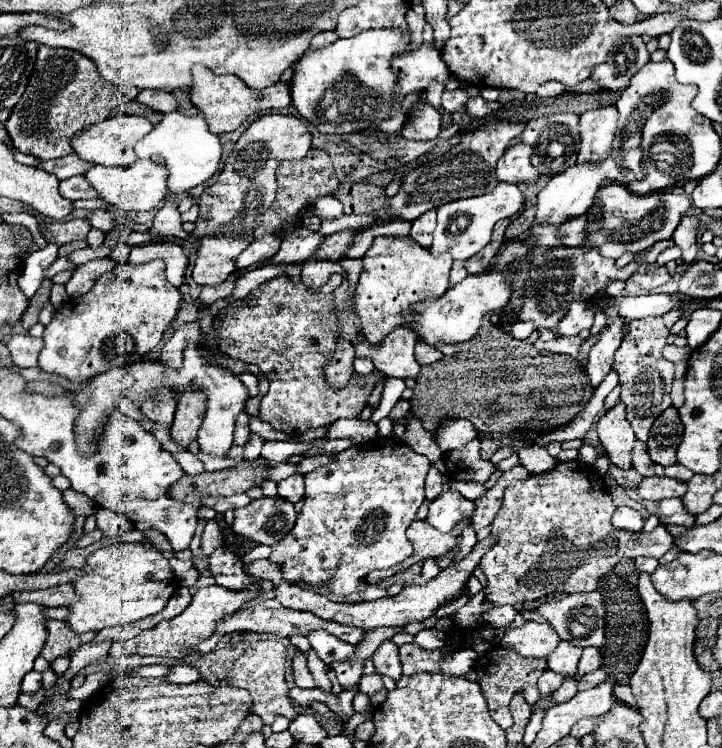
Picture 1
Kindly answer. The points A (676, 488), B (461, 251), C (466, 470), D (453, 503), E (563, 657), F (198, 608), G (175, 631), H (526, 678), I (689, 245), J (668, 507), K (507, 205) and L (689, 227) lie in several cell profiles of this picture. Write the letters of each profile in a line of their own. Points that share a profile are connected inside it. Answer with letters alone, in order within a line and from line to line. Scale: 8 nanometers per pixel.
A
B K
C
D
E
F G
H
I L
J

